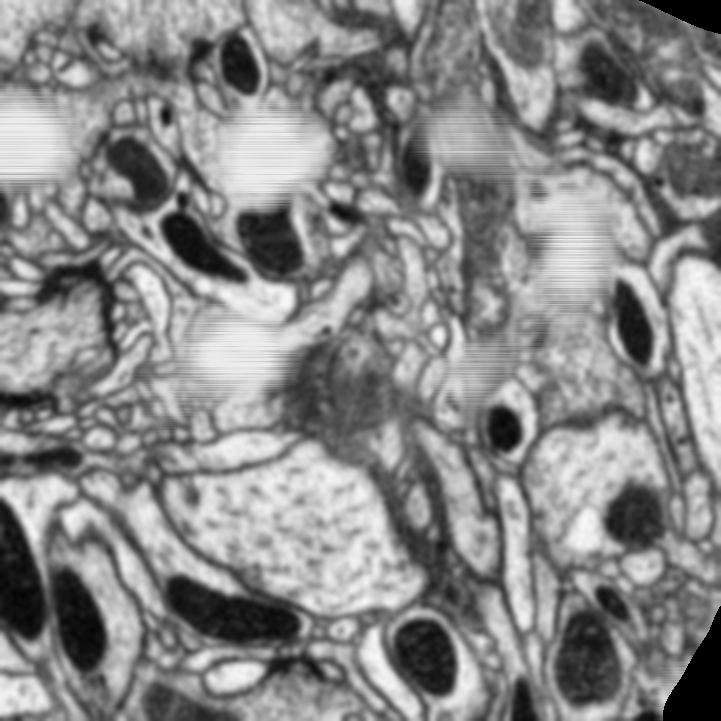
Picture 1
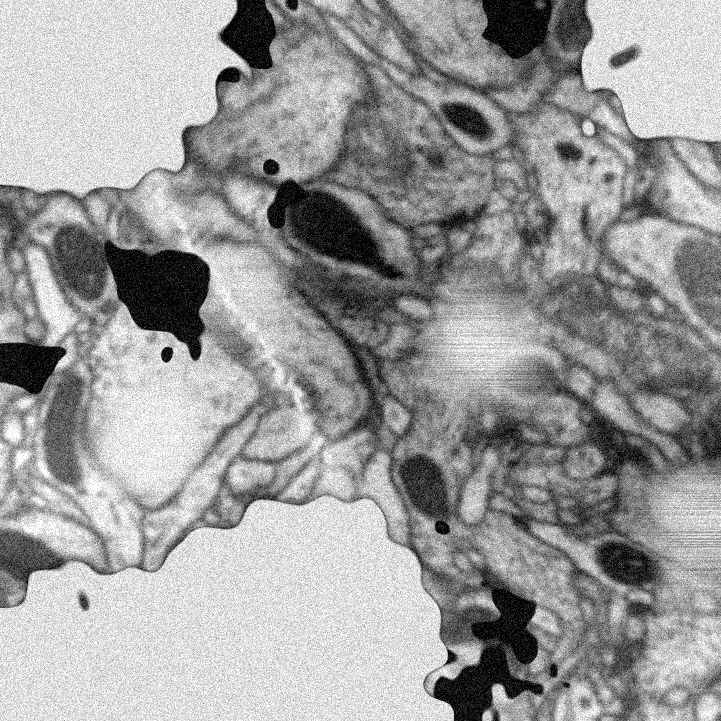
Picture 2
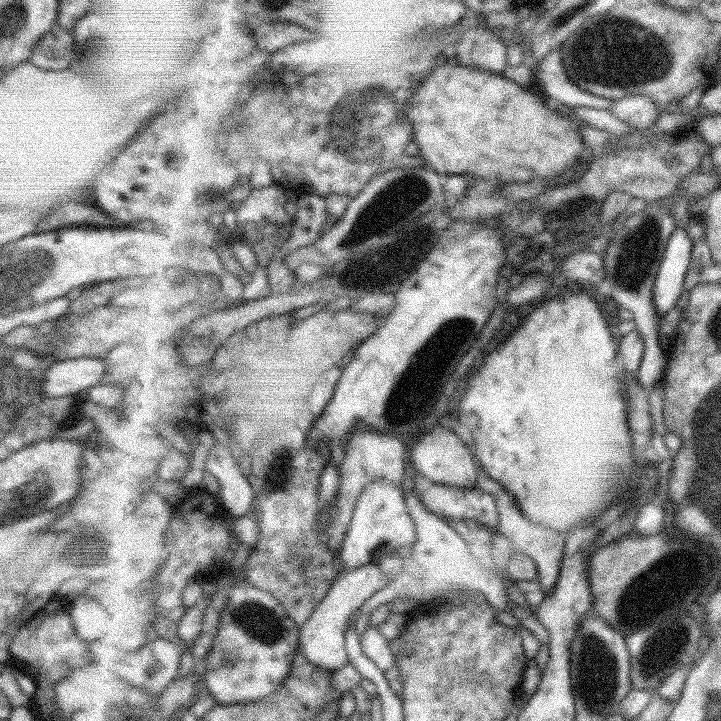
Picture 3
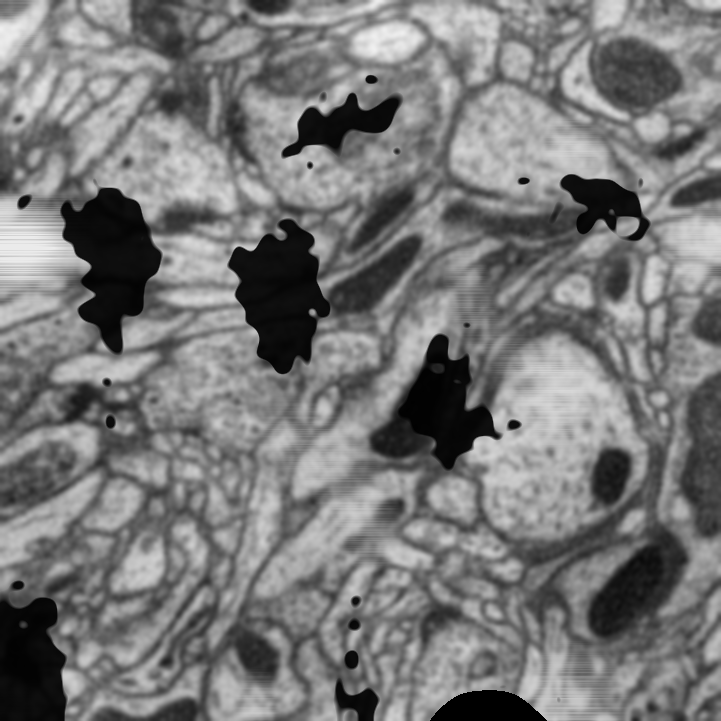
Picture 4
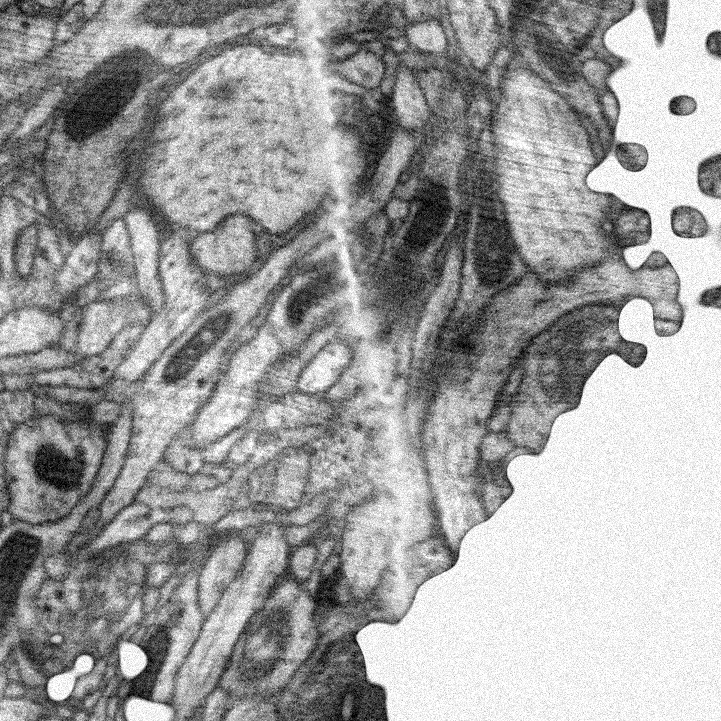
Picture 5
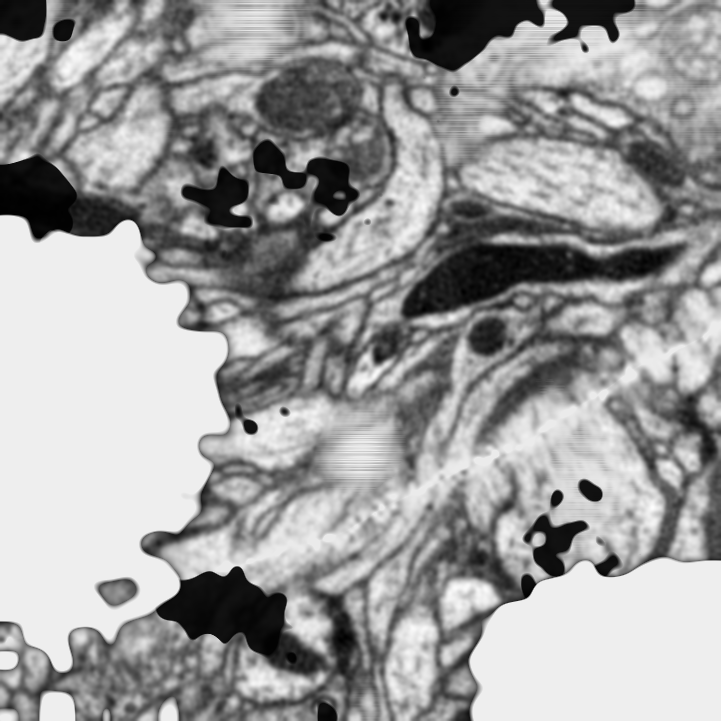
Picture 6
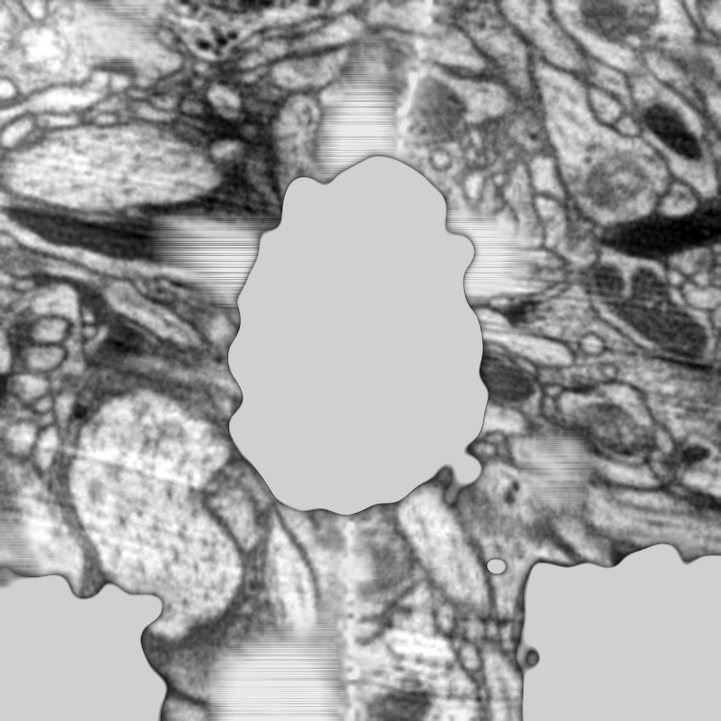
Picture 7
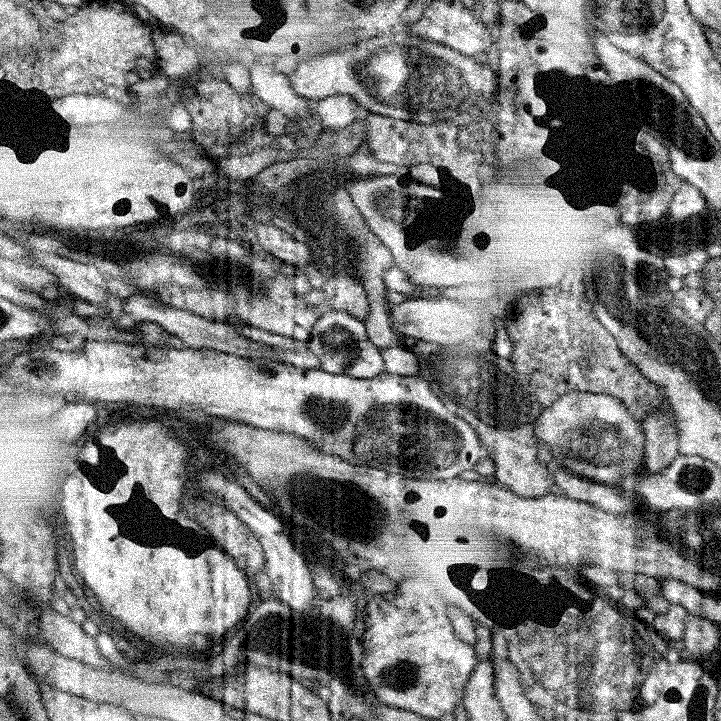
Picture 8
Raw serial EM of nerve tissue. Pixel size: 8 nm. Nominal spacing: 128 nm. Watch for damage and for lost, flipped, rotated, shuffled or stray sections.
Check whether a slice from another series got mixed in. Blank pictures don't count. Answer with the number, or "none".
none

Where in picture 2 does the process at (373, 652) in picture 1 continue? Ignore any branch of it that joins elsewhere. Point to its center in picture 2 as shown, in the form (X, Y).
(61, 319)

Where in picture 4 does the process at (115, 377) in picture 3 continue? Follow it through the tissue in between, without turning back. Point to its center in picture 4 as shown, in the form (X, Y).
(145, 332)

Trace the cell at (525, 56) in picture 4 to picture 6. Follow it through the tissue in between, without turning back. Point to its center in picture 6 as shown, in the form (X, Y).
(423, 99)

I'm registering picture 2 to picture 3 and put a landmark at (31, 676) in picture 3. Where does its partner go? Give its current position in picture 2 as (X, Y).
(696, 687)

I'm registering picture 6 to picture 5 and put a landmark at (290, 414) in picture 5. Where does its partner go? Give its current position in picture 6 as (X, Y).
(315, 430)

